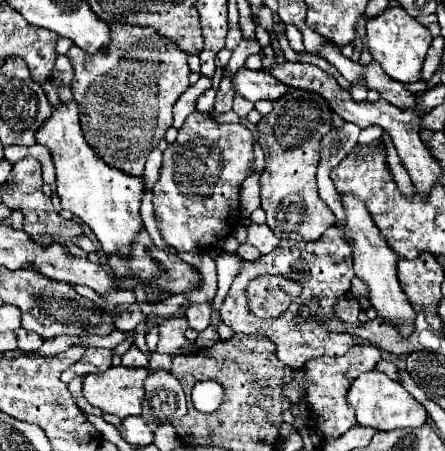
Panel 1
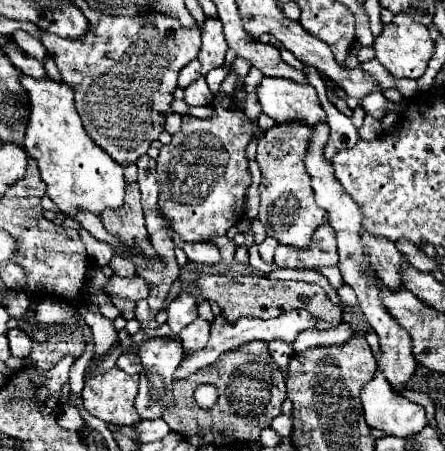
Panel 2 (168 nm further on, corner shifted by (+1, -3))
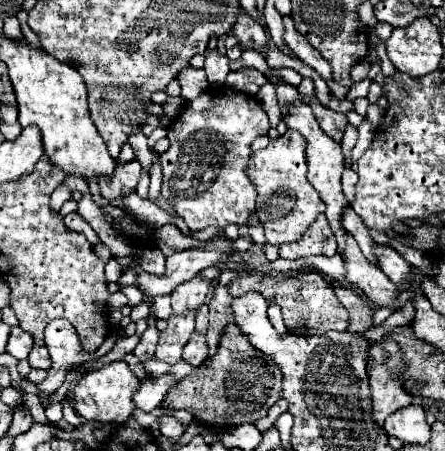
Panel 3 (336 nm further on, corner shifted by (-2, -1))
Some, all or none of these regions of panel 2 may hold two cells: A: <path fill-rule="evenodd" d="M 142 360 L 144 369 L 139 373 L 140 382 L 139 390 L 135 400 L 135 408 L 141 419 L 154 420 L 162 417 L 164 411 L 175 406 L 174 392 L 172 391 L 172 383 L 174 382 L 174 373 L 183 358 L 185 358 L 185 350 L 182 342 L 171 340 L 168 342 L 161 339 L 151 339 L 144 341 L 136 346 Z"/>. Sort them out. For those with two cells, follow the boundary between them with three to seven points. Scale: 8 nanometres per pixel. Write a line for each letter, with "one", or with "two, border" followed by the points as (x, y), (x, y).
A: one

